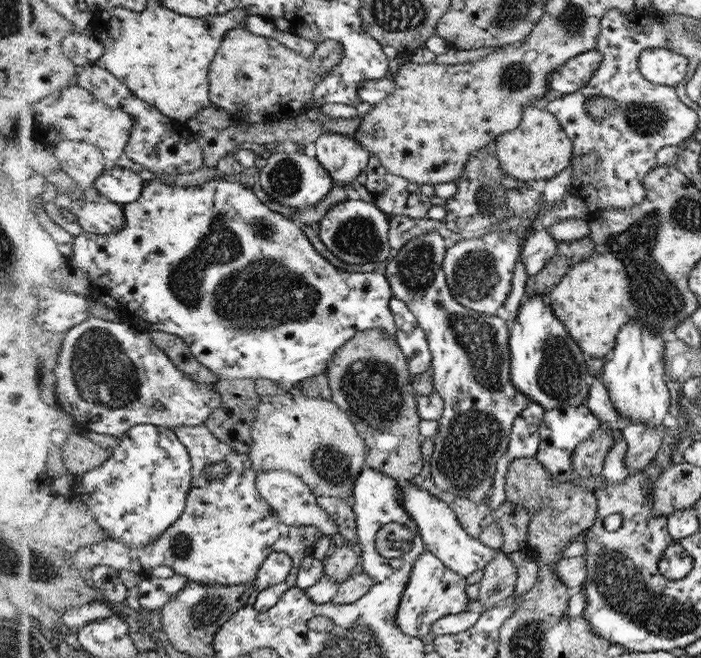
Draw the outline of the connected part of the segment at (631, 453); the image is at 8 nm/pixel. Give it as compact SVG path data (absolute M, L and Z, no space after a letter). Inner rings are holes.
M620 417L620 429L628 449L624 464L628 474L635 473L638 469L644 469L649 462L657 457L657 452L662 445L662 439L666 437L668 427L649 427L642 423L635 423L628 417Z

